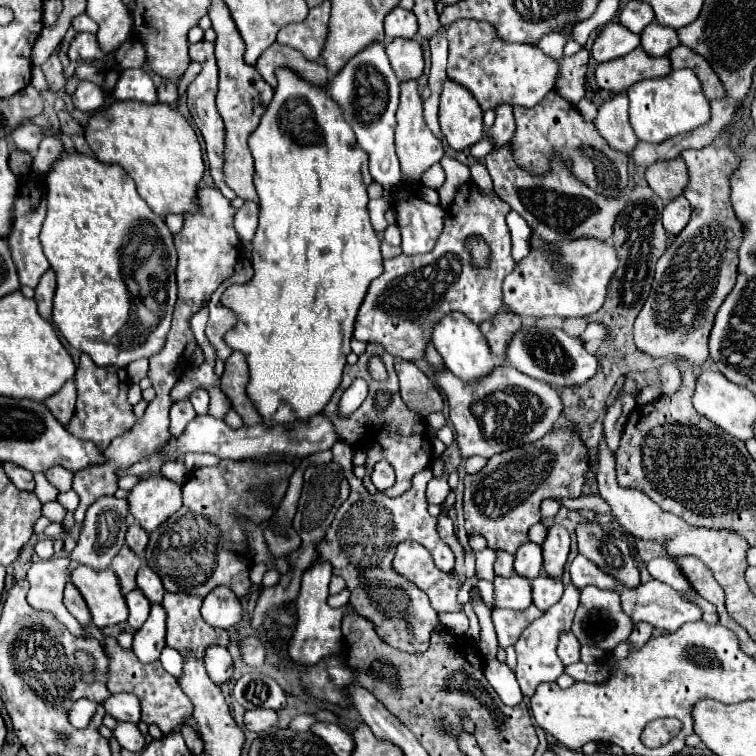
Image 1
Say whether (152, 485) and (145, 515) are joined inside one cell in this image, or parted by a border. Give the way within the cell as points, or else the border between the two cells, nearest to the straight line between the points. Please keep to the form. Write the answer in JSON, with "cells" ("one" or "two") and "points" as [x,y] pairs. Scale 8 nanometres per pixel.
{"cells":"one","points":[[153,499]]}

